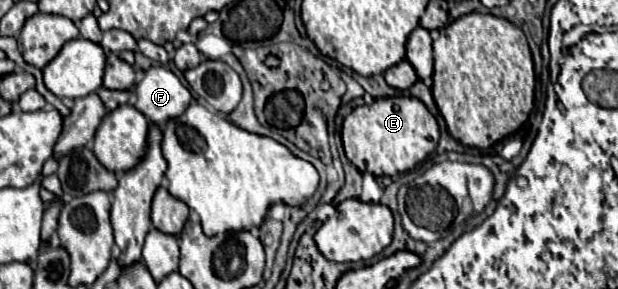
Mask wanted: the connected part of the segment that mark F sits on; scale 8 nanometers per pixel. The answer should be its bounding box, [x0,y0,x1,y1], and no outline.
[135,65,191,125]

